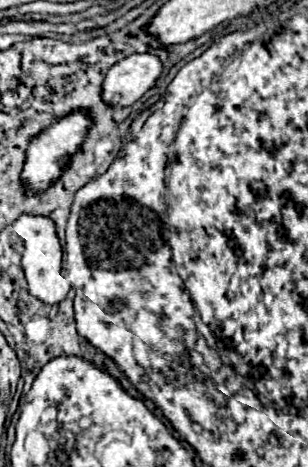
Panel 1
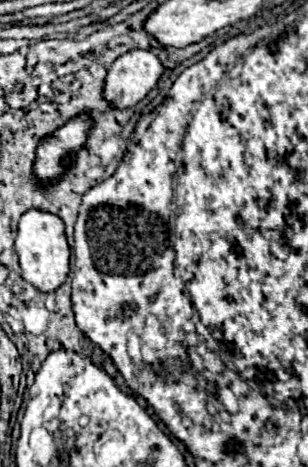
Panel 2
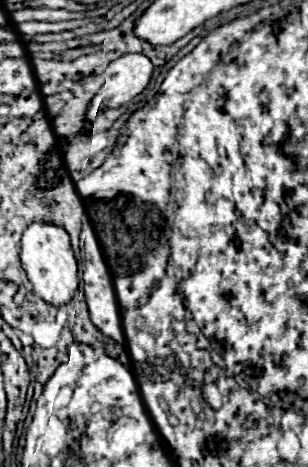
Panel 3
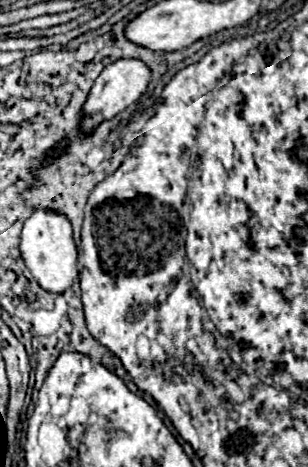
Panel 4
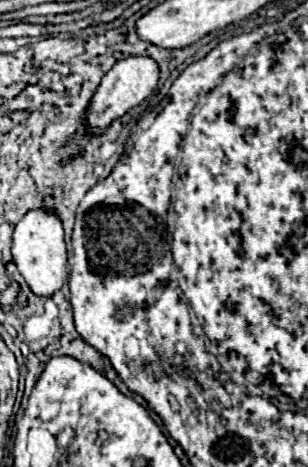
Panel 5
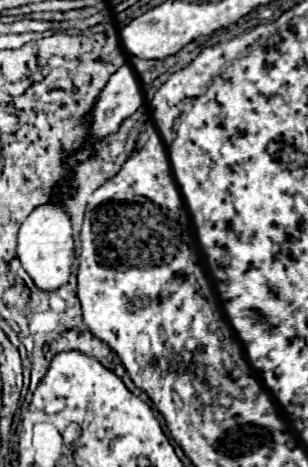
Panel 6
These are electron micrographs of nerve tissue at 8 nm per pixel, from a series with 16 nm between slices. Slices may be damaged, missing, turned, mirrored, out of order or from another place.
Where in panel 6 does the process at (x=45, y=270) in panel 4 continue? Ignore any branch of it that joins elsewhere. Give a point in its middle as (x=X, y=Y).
(x=45, y=239)

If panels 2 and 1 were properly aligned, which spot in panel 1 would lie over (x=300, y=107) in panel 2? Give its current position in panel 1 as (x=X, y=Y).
(x=294, y=101)

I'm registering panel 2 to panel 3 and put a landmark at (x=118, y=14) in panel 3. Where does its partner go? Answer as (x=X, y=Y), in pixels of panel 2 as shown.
(x=124, y=8)

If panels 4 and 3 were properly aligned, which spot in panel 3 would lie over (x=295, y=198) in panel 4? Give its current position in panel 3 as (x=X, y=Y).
(x=280, y=197)

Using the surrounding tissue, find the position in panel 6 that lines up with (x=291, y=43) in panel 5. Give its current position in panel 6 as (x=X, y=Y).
(x=287, y=44)

